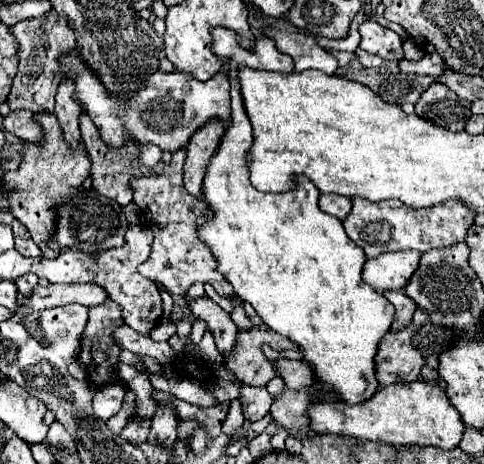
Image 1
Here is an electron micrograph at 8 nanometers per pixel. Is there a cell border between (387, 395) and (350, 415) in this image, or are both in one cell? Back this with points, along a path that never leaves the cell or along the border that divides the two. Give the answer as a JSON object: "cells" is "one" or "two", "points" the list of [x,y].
{"cells":"one","points":[[375,416]]}

